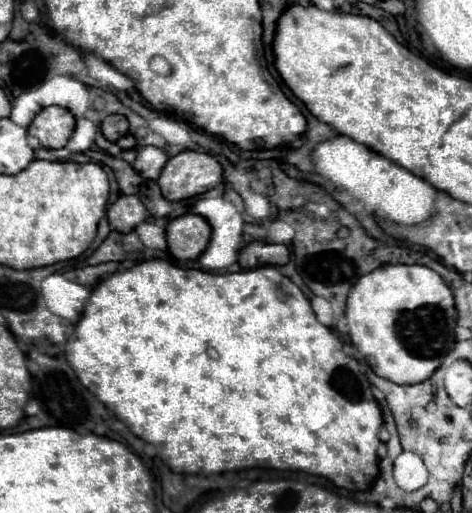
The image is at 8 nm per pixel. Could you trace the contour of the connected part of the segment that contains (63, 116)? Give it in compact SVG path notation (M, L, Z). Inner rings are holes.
M46 107L42 109L32 125L28 127L28 133L40 141L46 149L60 149L68 143L72 131L74 131L76 119L74 115L64 107Z

